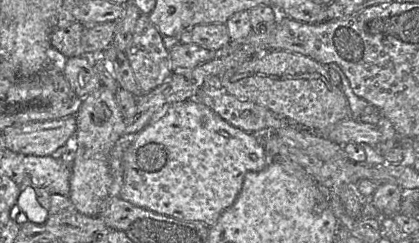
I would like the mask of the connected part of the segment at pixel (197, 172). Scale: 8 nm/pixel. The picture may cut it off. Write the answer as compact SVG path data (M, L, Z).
M189 99L183 102L164 105L153 117L152 121L137 134L136 139L127 148L123 156L124 185L119 197L130 203L185 221L199 221L212 227L216 224L221 214L231 207L239 196L245 175L250 171L261 171L269 163L270 159L262 142L253 133L234 127L218 113L198 100Z

